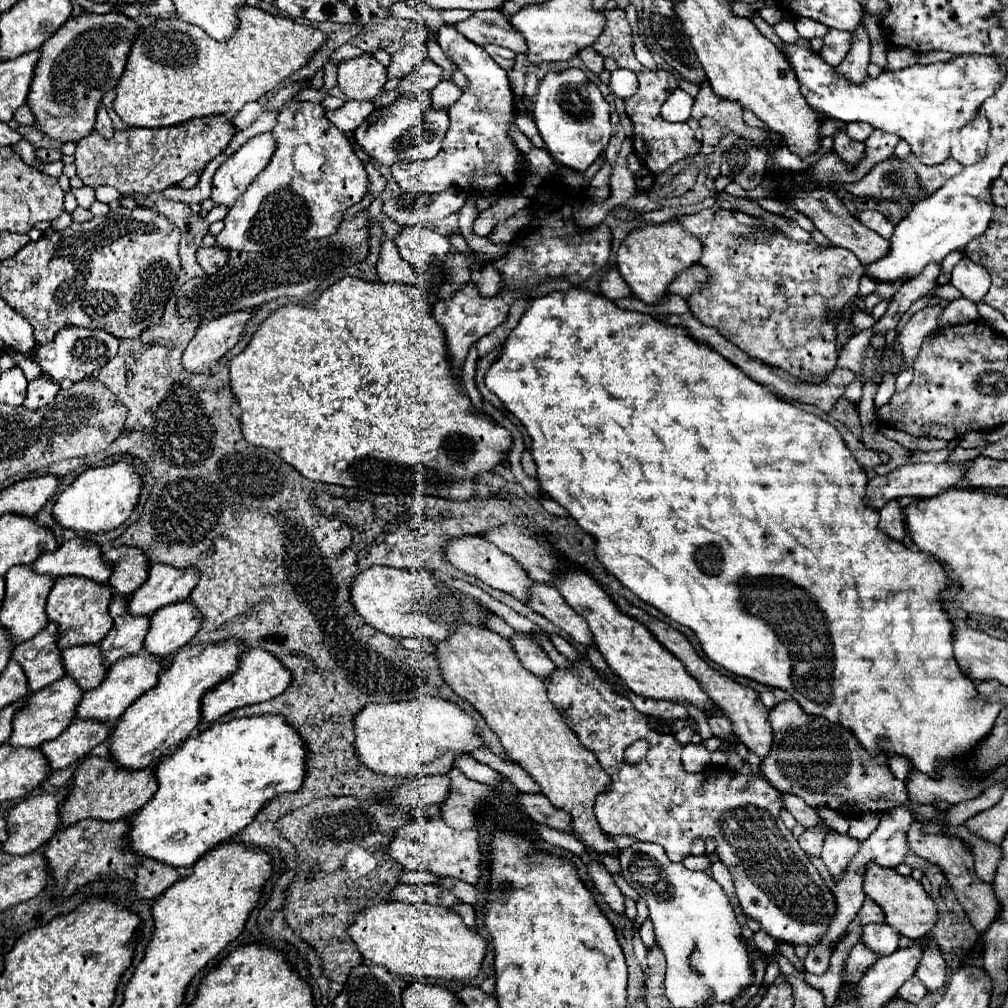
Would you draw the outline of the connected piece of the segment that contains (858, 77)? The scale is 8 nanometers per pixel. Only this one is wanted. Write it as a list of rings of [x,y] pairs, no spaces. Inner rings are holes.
[[[863,23],[853,33],[853,45],[847,55],[847,59],[837,67],[839,73],[847,73],[853,81],[863,81],[867,77],[867,65],[869,65],[869,55],[871,55],[871,43],[869,43],[869,33]]]

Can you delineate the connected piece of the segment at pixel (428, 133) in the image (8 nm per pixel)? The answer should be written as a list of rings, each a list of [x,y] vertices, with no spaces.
[[[417,93],[409,97],[399,97],[389,107],[375,109],[369,119],[365,119],[355,129],[355,141],[363,147],[363,151],[367,151],[375,161],[383,165],[411,163],[435,157],[441,151],[447,129],[447,109],[435,109],[431,103],[431,93]]]

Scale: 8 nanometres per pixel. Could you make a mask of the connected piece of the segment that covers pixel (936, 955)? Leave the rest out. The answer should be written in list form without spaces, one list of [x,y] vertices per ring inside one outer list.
[[[925,941],[927,949],[923,951],[923,961],[919,965],[917,977],[923,981],[923,985],[929,991],[939,991],[945,985],[945,973],[947,973],[947,963],[937,949],[935,941]]]

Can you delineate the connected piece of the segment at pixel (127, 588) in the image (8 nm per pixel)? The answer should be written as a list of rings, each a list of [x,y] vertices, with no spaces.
[[[121,545],[117,549],[113,547],[103,557],[115,565],[109,587],[121,595],[135,593],[135,589],[139,589],[149,577],[149,557],[145,549],[135,545]]]

